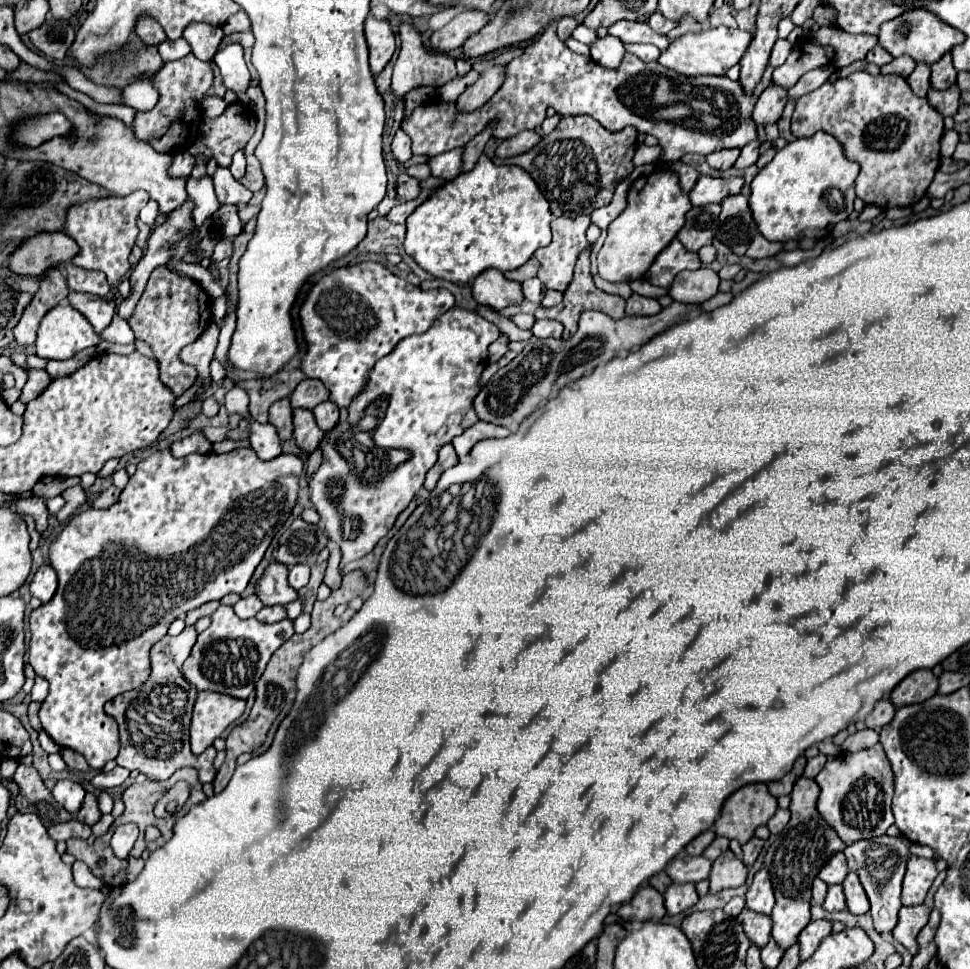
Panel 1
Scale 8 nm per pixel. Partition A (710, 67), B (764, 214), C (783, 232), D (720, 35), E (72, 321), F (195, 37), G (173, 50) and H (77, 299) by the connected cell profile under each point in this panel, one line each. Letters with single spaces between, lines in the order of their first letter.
A D
B C
E
F
G
H

